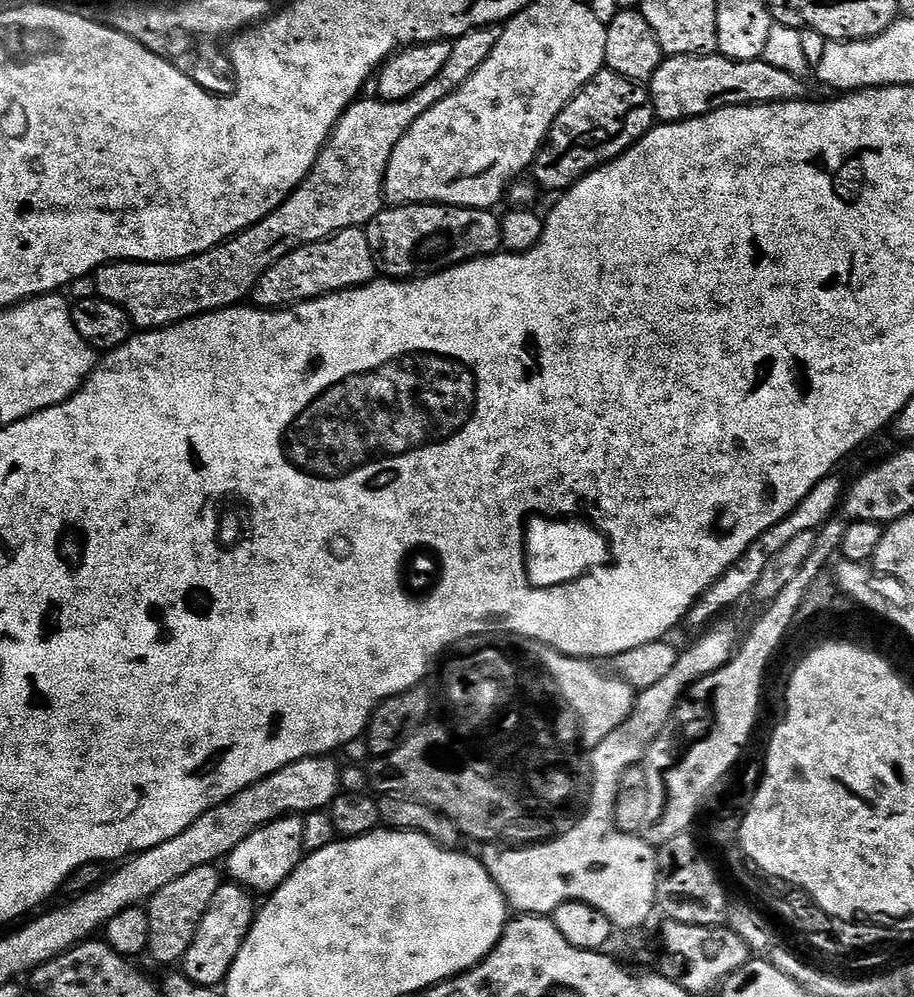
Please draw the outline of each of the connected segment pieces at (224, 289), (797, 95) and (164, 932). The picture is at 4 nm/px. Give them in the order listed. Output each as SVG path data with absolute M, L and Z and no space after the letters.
M489 26L487 28L475 28L466 34L456 37L451 41L452 49L446 66L436 75L431 82L426 82L418 94L410 94L410 98L402 98L398 102L390 102L379 98L372 100L357 99L344 111L342 118L337 122L336 129L332 131L324 148L318 154L310 174L302 181L295 192L291 192L283 202L274 209L269 216L262 218L254 226L250 226L245 232L239 232L232 239L224 241L216 248L206 250L197 256L191 256L189 260L173 260L167 264L150 264L139 260L117 260L114 264L103 264L96 269L94 277L97 282L97 296L101 296L106 302L114 302L122 306L128 312L133 325L140 330L153 328L168 328L171 324L181 324L183 320L191 316L200 316L204 312L217 312L219 308L230 308L241 303L240 300L251 293L252 288L286 254L301 248L303 244L313 244L319 240L325 240L327 236L333 236L335 232L341 232L347 228L359 228L367 226L376 217L380 209L385 207L384 179L386 170L390 166L390 154L394 154L394 146L402 142L406 130L426 114L426 110L433 108L442 98L454 94L490 58L490 50L498 43L500 28Z
M719 54L707 56L670 56L661 59L658 70L654 70L646 87L652 97L652 105L656 111L657 121L676 124L679 120L689 120L710 114L719 108L729 108L739 104L777 104L791 100L805 99L805 81L794 74L786 74L786 70L778 70L778 66L770 66L763 58L759 60L731 60Z
M203 864L195 870L182 874L182 878L174 878L174 882L162 886L158 894L148 899L146 911L150 918L150 942L147 955L153 956L160 964L179 965L184 959L186 950L190 950L190 942L194 942L194 934L206 914L210 910L210 902L214 902L214 894L218 894L222 883L219 867L216 864Z

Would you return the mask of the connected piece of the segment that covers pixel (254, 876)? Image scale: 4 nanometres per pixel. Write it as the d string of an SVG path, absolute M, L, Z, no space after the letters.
M283 816L281 820L270 822L258 830L254 830L245 840L238 842L234 850L226 858L228 872L235 883L253 893L271 894L280 887L286 878L304 859L304 843L302 842L303 819L299 816Z

